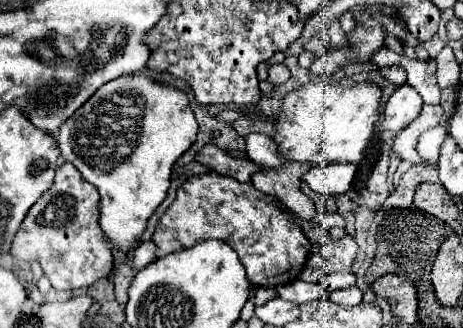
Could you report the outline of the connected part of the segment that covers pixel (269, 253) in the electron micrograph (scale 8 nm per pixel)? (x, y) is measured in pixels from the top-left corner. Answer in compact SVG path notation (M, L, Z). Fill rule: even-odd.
M217 172L191 176L177 190L177 198L159 218L151 236L157 244L157 258L191 248L209 238L227 242L239 254L249 282L263 288L277 288L295 282L311 250L309 240L281 210L281 202L275 196L263 194L255 190L253 184L241 184L235 178L221 176Z

